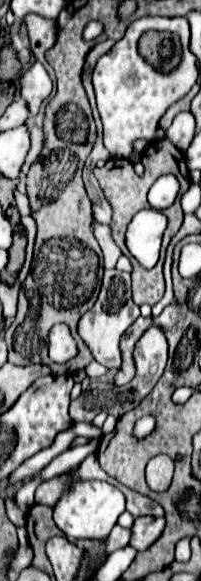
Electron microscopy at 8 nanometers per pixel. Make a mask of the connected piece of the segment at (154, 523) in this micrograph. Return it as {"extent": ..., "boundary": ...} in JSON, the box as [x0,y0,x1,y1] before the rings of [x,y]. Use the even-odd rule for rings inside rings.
{"extent":[129,517,165,551],"boundary":[[[137,517],[131,527],[131,541],[129,545],[137,551],[145,551],[153,541],[159,539],[161,531],[165,527],[163,517]]]}

